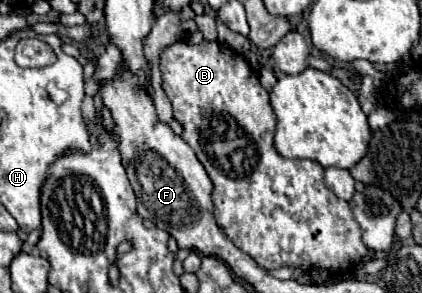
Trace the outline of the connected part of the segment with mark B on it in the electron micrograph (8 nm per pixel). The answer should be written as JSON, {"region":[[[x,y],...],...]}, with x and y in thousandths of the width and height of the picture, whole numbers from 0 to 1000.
{"region":[[[427,133],[427,140],[398,154],[398,160],[389,160],[379,174],[379,249],[384,249],[384,304],[393,311],[408,365],[412,365],[412,406],[436,433],[431,474],[460,509],[469,549],[479,556],[479,570],[488,577],[493,604],[507,625],[507,659],[502,659],[502,679],[507,679],[507,741],[512,741],[517,768],[526,775],[526,788],[555,823],[555,836],[569,857],[588,863],[616,911],[626,911],[635,925],[640,918],[659,918],[668,904],[697,904],[697,911],[716,911],[716,918],[763,911],[763,918],[777,918],[787,932],[810,932],[810,925],[834,925],[858,891],[858,877],[872,863],[872,850],[867,850],[867,836],[853,816],[853,782],[848,782],[848,768],[844,768],[844,754],[834,741],[829,700],[820,686],[806,686],[773,638],[763,563],[749,556],[749,549],[735,549],[735,543],[678,543],[678,536],[659,529],[659,515],[649,509],[645,474],[649,474],[649,420],[654,420],[654,399],[649,399],[645,365],[640,365],[640,345],[635,345],[635,311],[616,290],[611,249],[592,229],[592,215],[569,181],[540,167],[536,154],[526,154],[517,140],[479,140],[469,154],[455,154],[441,133]]]}

